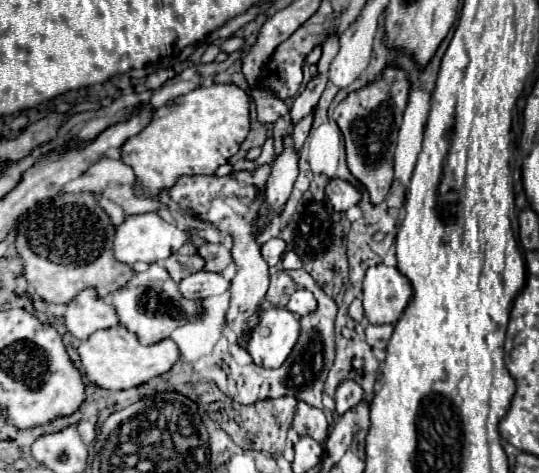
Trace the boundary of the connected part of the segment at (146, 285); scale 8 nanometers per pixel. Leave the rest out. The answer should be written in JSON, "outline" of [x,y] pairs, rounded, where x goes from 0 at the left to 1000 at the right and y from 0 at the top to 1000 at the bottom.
{"outline":[[[282,556],[275,573],[252,577],[226,611],[204,624],[204,641],[219,662],[223,687],[245,700],[263,729],[282,729],[312,717],[327,691],[378,662],[375,632],[341,632],[330,615],[330,598],[319,594],[297,556]]]}

